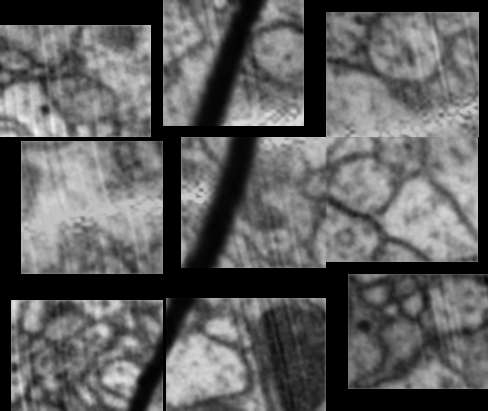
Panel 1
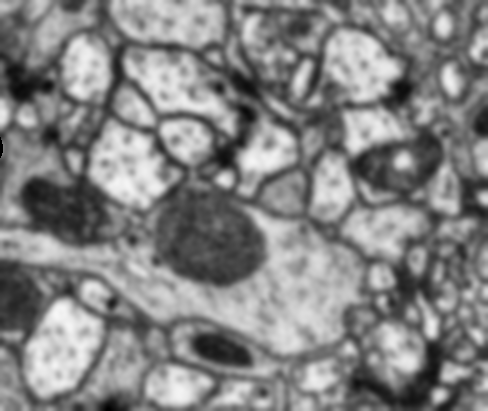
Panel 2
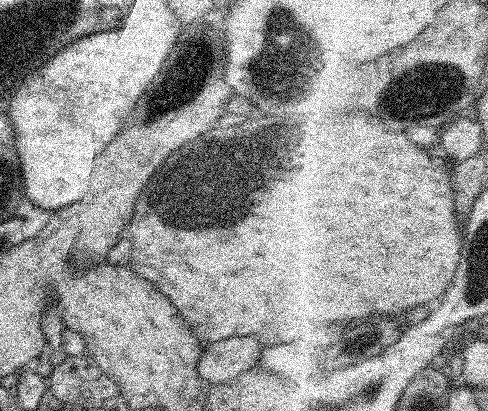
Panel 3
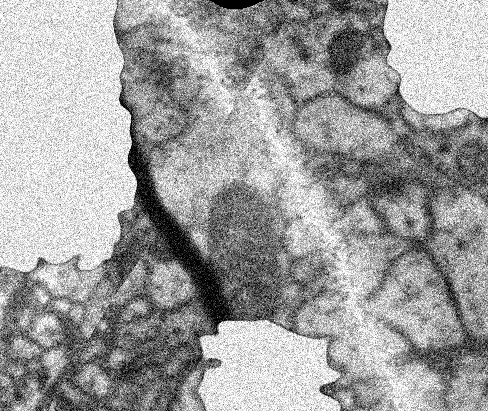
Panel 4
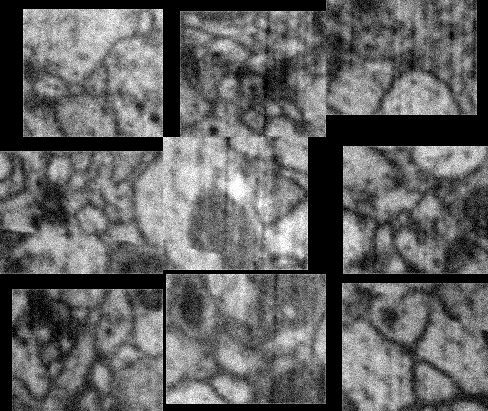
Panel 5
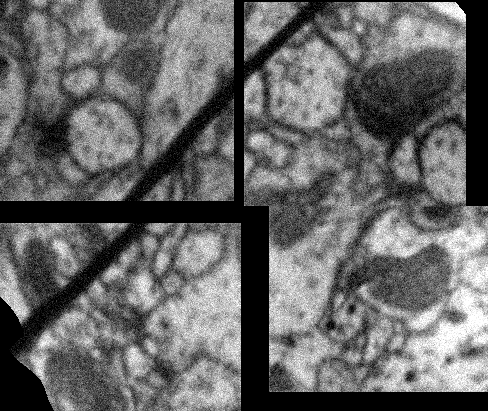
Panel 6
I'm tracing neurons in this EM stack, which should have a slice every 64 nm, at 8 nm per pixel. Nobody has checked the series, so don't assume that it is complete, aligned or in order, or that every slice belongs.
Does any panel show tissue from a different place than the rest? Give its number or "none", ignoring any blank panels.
3

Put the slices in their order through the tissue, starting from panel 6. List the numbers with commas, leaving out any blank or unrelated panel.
6, 1, 4, 5, 2

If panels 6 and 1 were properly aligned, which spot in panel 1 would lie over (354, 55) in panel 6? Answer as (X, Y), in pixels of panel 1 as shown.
(367, 289)

